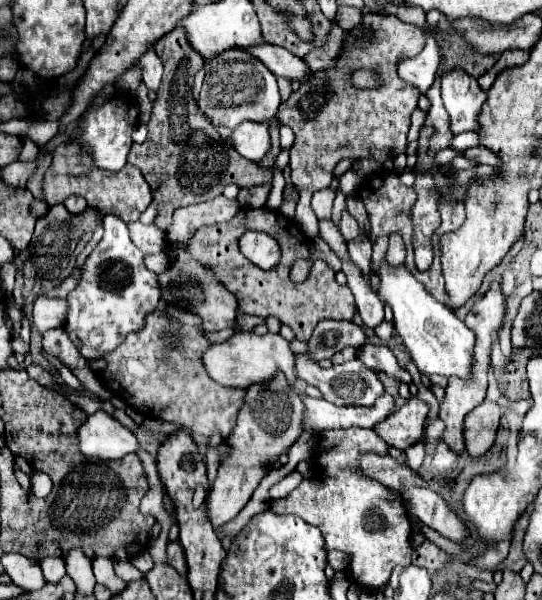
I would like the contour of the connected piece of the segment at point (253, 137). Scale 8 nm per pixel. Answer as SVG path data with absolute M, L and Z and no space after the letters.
M242 122L230 136L234 150L254 162L260 162L270 152L270 134L266 122Z

